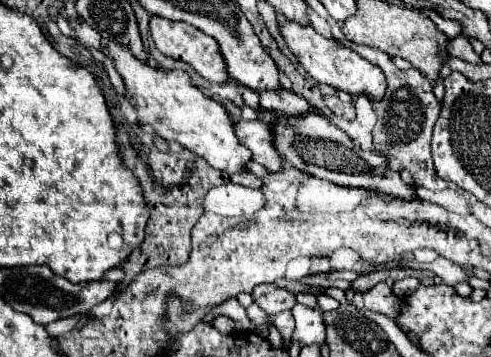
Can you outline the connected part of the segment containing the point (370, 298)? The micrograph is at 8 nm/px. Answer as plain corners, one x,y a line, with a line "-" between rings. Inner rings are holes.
377,283
373,289
363,293
363,299
365,299
365,307
367,309
385,315
391,321
397,321
397,315
399,315
399,309
401,309
401,301
393,295
391,287
387,287
385,283

